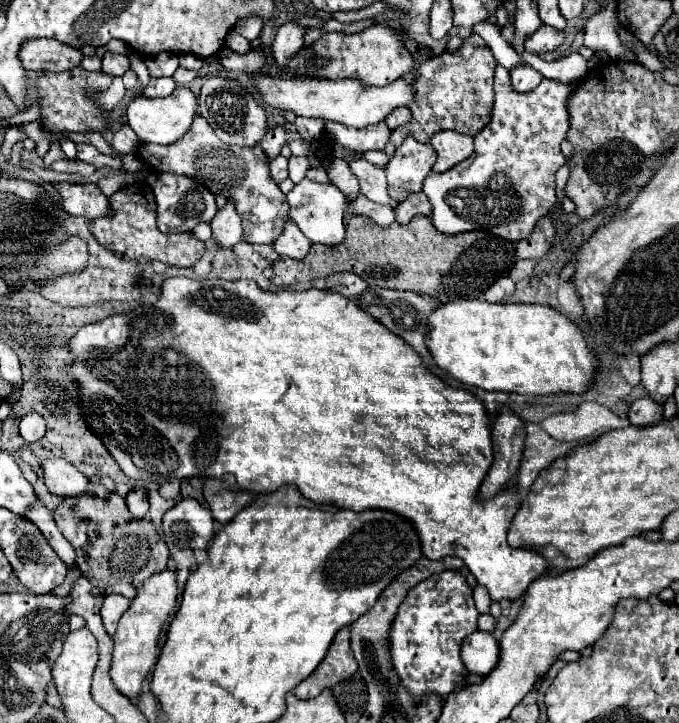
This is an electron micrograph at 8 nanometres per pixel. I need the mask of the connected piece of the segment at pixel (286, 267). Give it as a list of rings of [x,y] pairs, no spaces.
[[[350,214],[344,220],[346,226],[346,238],[338,246],[324,246],[324,244],[312,244],[310,252],[304,260],[294,258],[280,258],[274,262],[274,276],[272,282],[276,286],[290,286],[296,282],[312,282],[314,278],[324,278],[334,272],[354,272],[360,278],[364,278],[370,286],[380,288],[392,288],[392,290],[410,290],[420,292],[432,298],[438,298],[440,302],[454,300],[454,298],[480,298],[486,288],[490,288],[500,276],[506,276],[512,268],[512,262],[516,260],[516,248],[512,242],[502,240],[490,232],[476,230],[476,232],[464,232],[456,236],[444,236],[436,232],[428,216],[414,216],[410,224],[402,226],[398,222],[390,226],[380,226],[374,220],[368,220],[368,216],[356,216]]]

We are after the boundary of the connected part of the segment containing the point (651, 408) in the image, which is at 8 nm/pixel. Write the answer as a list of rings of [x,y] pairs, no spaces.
[[[640,398],[640,400],[632,402],[632,406],[628,410],[628,420],[632,426],[638,426],[638,428],[658,424],[662,420],[662,406],[652,404],[652,400],[648,400],[648,398]]]

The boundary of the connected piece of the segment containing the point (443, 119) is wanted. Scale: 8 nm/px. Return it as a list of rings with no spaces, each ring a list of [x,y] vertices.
[[[472,34],[468,40],[464,40],[462,48],[454,54],[444,52],[440,56],[432,56],[418,68],[418,78],[414,82],[416,102],[410,104],[414,118],[404,128],[392,130],[390,142],[398,148],[408,134],[414,134],[418,142],[430,142],[432,134],[440,130],[456,130],[470,136],[480,132],[480,128],[488,124],[494,104],[494,68],[496,60],[484,38],[478,34]]]

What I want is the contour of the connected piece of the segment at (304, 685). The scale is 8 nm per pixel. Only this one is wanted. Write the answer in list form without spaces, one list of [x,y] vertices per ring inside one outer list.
[[[342,628],[334,636],[324,660],[318,664],[318,668],[306,680],[302,680],[294,688],[294,694],[304,700],[316,698],[322,690],[332,688],[334,684],[350,678],[356,670],[358,670],[358,664],[356,664],[354,652],[350,648],[350,628]]]

